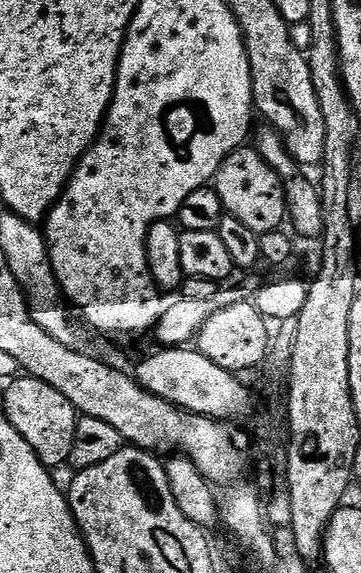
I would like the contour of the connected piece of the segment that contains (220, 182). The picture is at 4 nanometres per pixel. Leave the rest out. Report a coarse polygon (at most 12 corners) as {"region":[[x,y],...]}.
{"region":[[255,147],[232,152],[214,188],[255,233],[289,216],[285,182]]}

